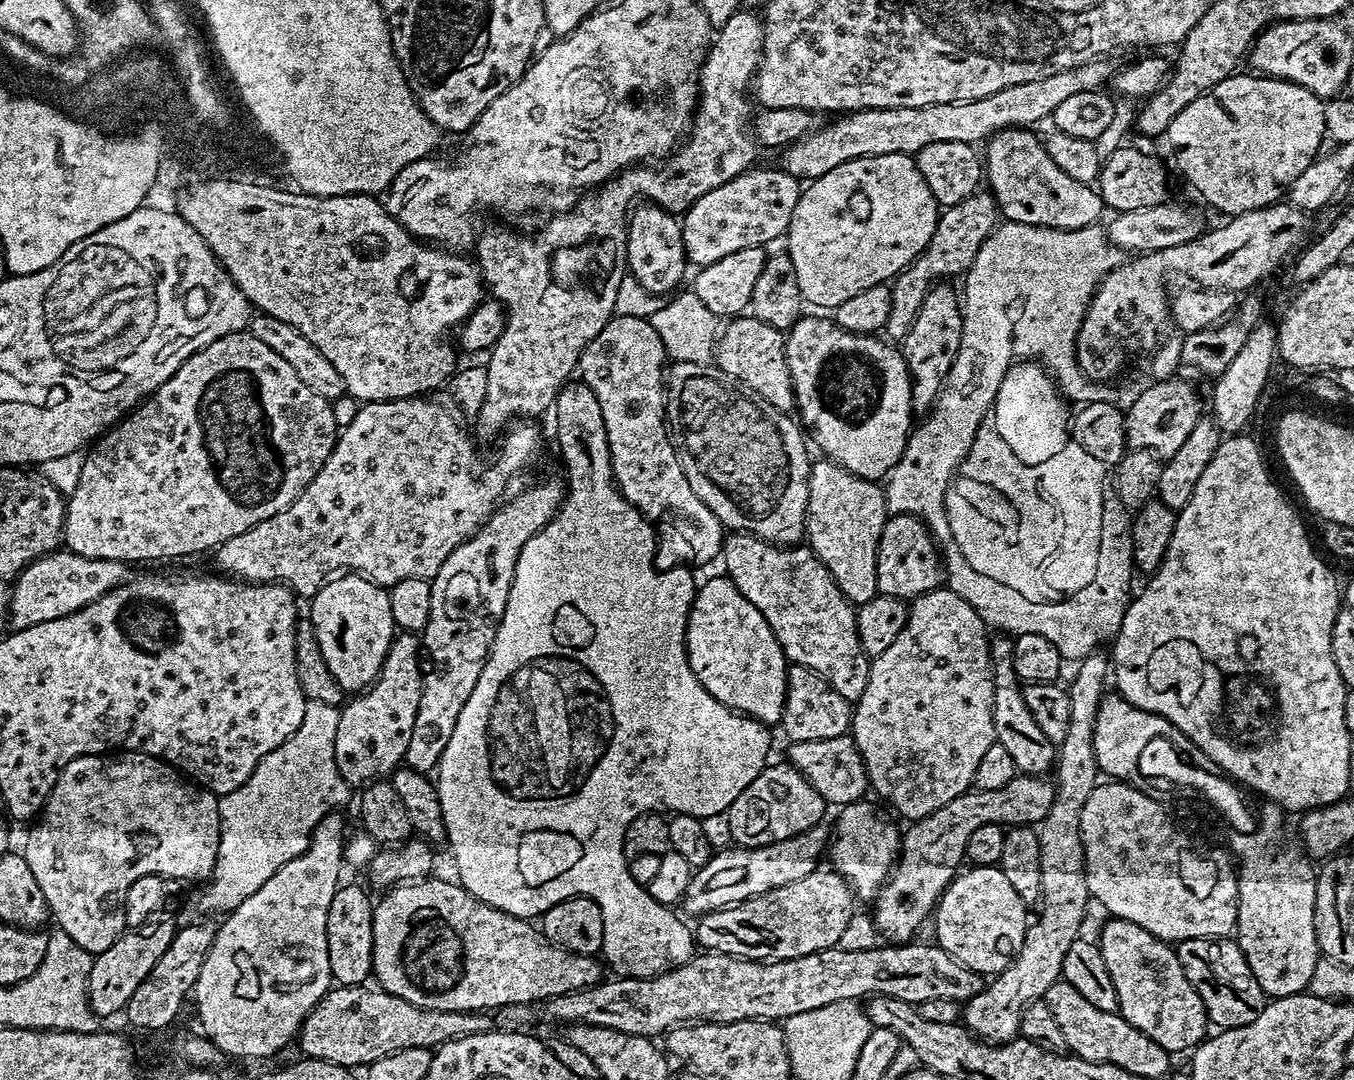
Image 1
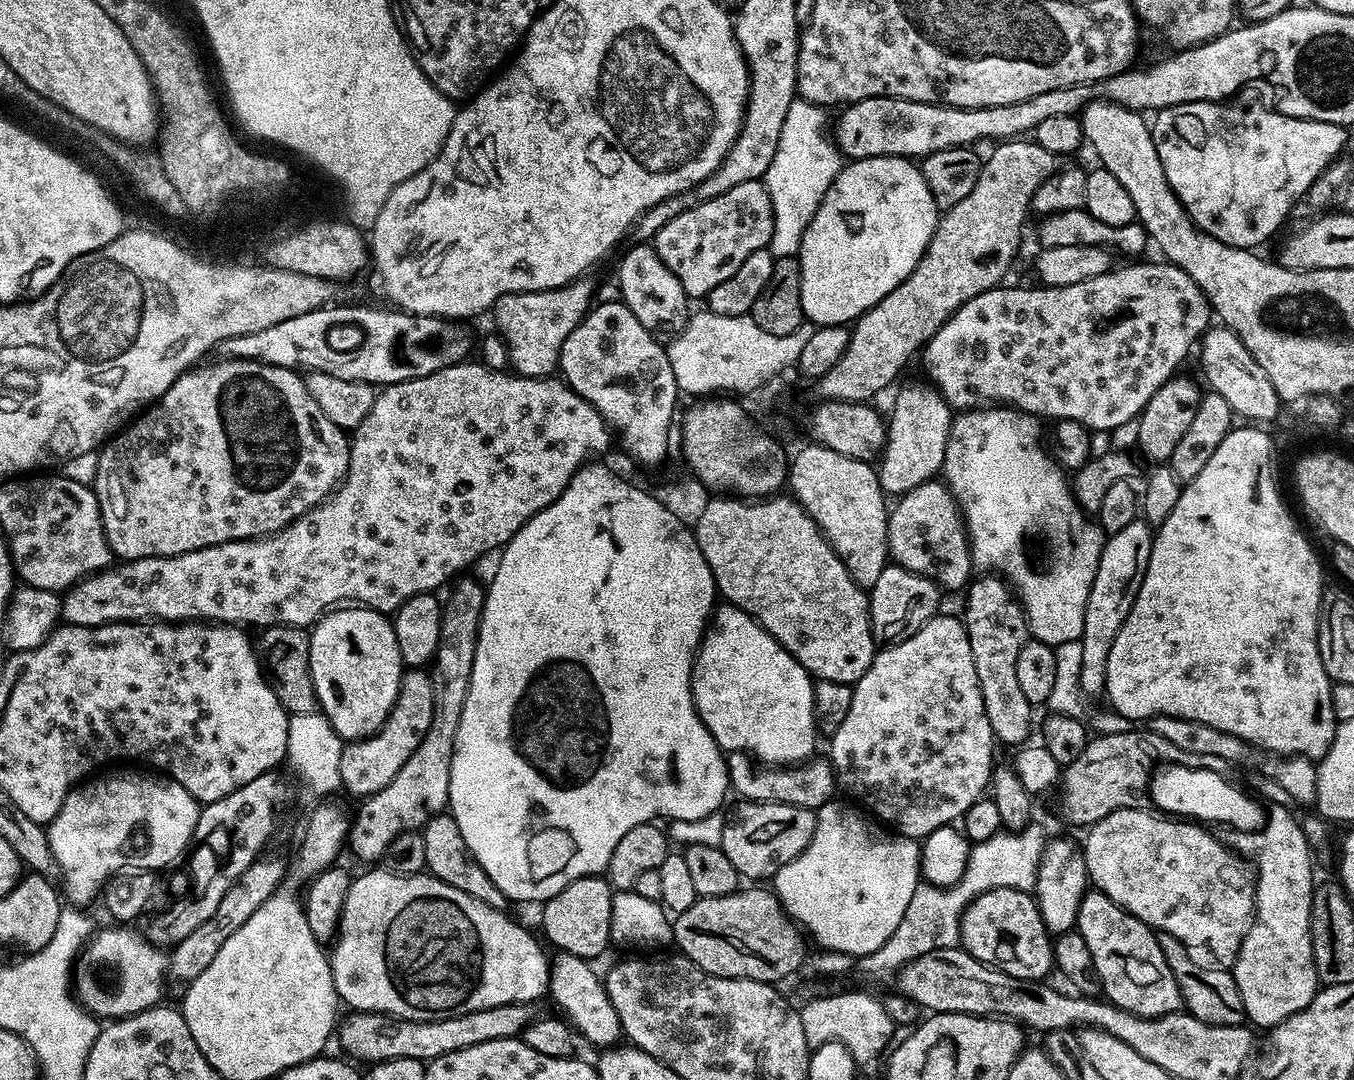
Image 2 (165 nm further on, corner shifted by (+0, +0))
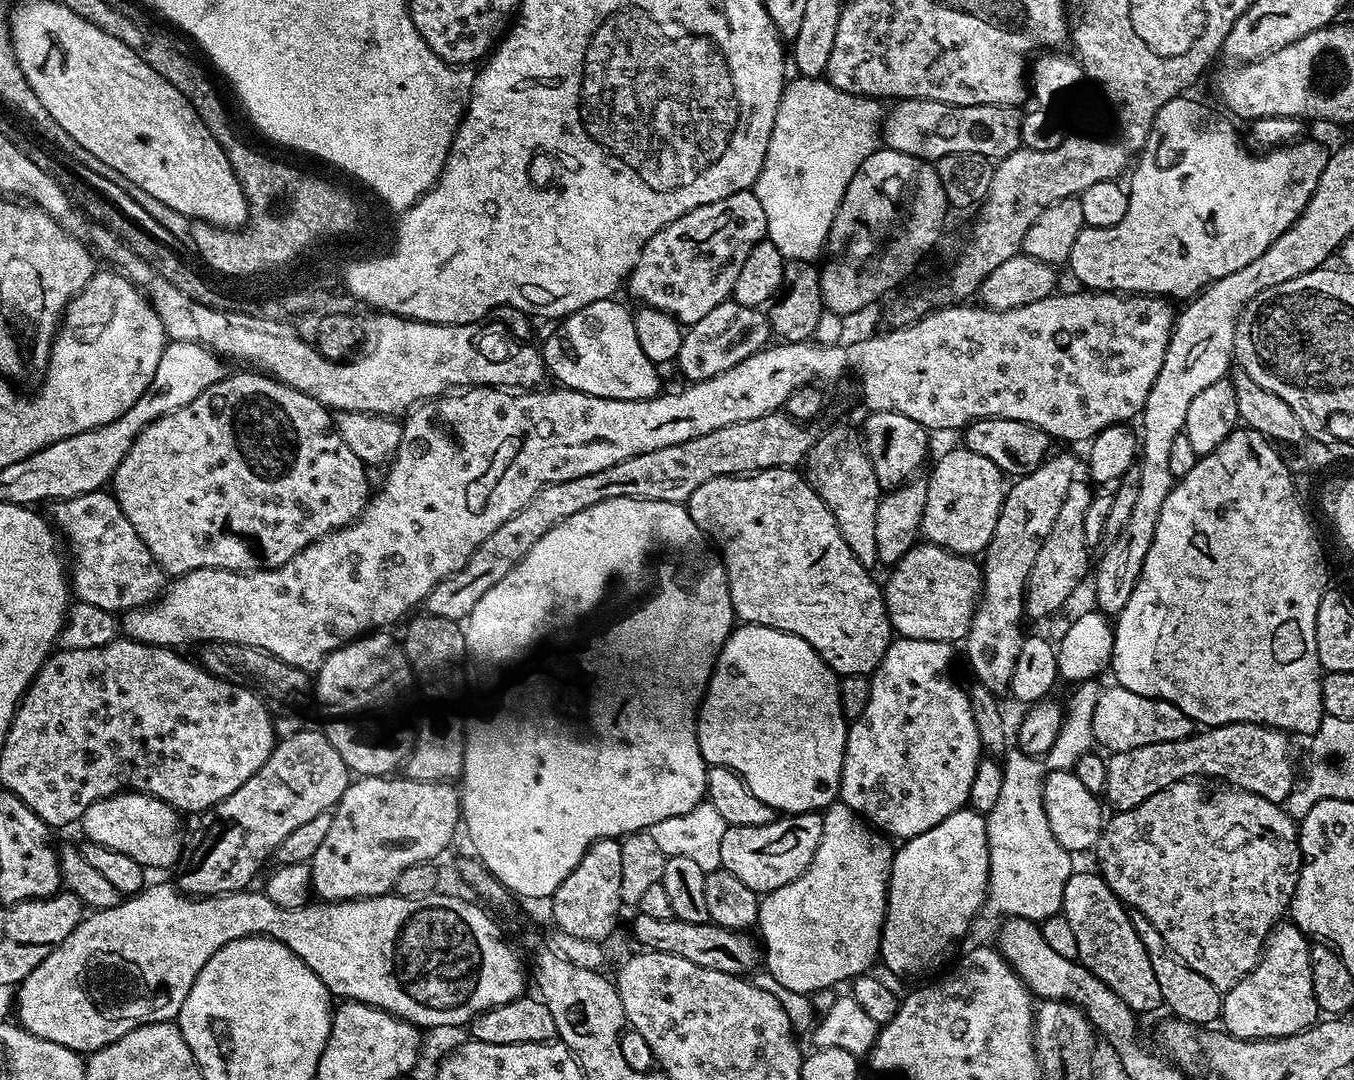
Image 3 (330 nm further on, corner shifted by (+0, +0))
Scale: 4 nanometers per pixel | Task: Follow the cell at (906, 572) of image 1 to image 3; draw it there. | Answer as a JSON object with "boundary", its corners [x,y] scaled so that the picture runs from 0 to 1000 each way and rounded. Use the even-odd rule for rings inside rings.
{"boundary":[[[707,413],[696,419],[684,445],[684,467],[681,472],[679,496],[685,503],[691,504],[708,515],[723,516],[734,494],[734,487],[737,487],[739,470],[742,468],[743,458],[742,444],[743,445],[742,438],[739,437],[737,431],[734,431],[731,424],[725,424],[725,420],[719,420],[716,415]]]}

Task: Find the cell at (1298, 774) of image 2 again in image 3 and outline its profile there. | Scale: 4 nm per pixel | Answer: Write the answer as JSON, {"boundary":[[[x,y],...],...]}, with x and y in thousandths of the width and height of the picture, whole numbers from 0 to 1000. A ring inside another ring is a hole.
{"boundary":[[[825,633],[821,636],[813,640],[808,661],[806,662],[806,682],[812,692],[815,691],[821,697],[828,696],[854,687],[872,686],[883,677],[883,668],[874,662],[873,657],[866,651],[857,645],[838,643]]]}

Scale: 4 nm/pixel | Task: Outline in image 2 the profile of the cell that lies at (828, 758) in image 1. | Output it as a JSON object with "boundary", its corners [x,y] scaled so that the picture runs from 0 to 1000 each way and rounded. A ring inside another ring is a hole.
{"boundary":[[[539,696],[536,700],[538,706],[538,725],[541,734],[544,733],[549,743],[557,744],[580,744],[581,746],[589,746],[590,748],[606,748],[612,741],[618,736],[619,727],[617,724],[617,714],[614,712],[611,703],[603,704],[597,702],[592,707],[587,709],[568,709],[561,706],[561,704],[548,696]]]}

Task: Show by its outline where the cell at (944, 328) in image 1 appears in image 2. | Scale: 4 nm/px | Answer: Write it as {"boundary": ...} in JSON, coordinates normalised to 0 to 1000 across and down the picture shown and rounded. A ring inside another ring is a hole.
{"boundary":[[[683,355],[669,356],[659,374],[659,386],[657,384],[654,389],[656,407],[648,426],[648,440],[651,454],[659,461],[668,459],[675,450],[689,444],[697,432],[705,380],[698,372],[694,359]]]}

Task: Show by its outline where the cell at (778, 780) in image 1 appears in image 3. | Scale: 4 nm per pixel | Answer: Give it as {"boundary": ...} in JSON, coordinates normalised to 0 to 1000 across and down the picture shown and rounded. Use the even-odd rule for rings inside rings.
{"boundary":[[[593,752],[589,756],[577,755],[563,765],[538,763],[536,772],[533,772],[532,803],[551,817],[551,820],[560,828],[575,824],[575,820],[586,817],[586,813],[592,811],[595,802],[598,802],[601,787],[604,787],[604,780],[607,780],[608,760],[606,753]]]}

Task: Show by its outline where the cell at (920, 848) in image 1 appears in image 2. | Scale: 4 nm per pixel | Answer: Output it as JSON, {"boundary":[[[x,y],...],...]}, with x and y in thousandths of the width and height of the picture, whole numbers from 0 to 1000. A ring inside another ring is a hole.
{"boundary":[[[850,676],[807,681],[802,694],[785,712],[781,723],[783,756],[798,769],[810,763],[817,754],[829,748],[845,748],[849,744],[849,723],[855,709],[874,707],[876,710],[906,716],[908,707],[894,698],[880,698]]]}

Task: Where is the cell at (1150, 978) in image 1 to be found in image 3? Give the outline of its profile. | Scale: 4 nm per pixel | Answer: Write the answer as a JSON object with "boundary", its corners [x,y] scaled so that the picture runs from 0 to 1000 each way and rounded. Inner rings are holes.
{"boundary":[[[792,806],[786,825],[784,847],[787,850],[787,854],[790,854],[793,869],[796,869],[797,892],[801,893],[808,903],[814,906],[814,909],[817,909],[817,913],[820,913],[820,917],[823,917],[823,920],[826,920],[829,928],[835,931],[837,937],[844,939],[852,936],[854,932],[856,934],[860,928],[858,916],[855,913],[855,906],[852,906],[852,894],[849,894],[846,876],[843,876],[843,869],[840,869],[838,861],[834,842],[821,827],[815,811],[806,807]]]}

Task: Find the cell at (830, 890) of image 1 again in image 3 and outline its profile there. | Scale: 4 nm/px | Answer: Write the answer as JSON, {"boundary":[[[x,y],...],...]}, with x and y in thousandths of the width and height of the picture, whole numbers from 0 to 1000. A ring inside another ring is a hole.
{"boundary":[[[480,846],[468,848],[467,867],[473,873],[470,875],[475,876],[476,879],[489,883],[501,883],[516,894],[538,900],[540,904],[555,902],[562,895],[562,875],[558,869],[555,871],[552,868],[552,862],[534,859],[525,854],[516,856],[516,854],[507,854],[499,850],[480,850]]]}

